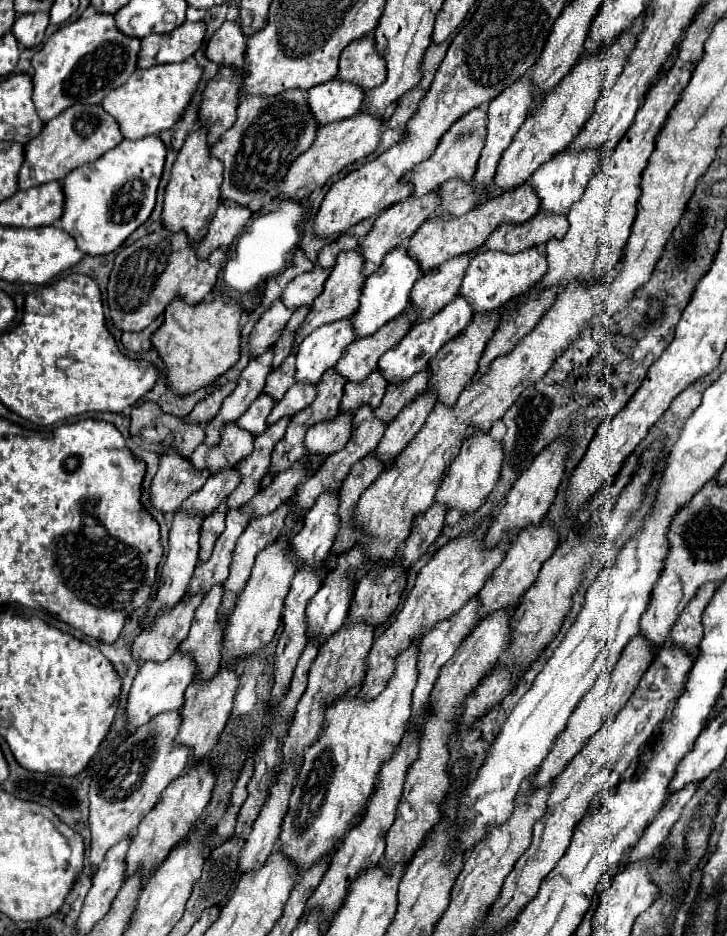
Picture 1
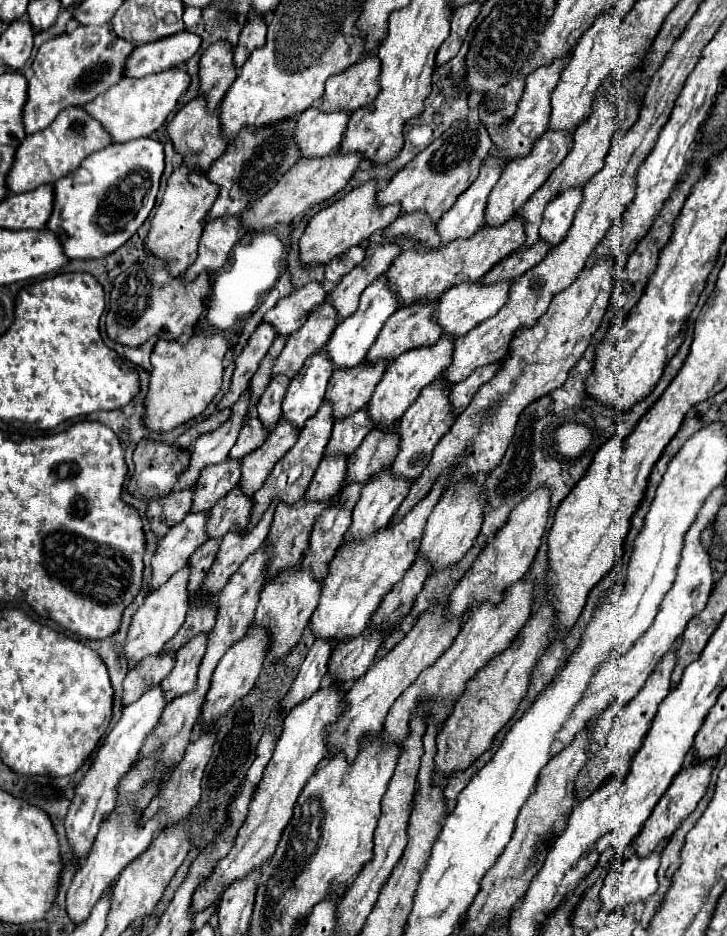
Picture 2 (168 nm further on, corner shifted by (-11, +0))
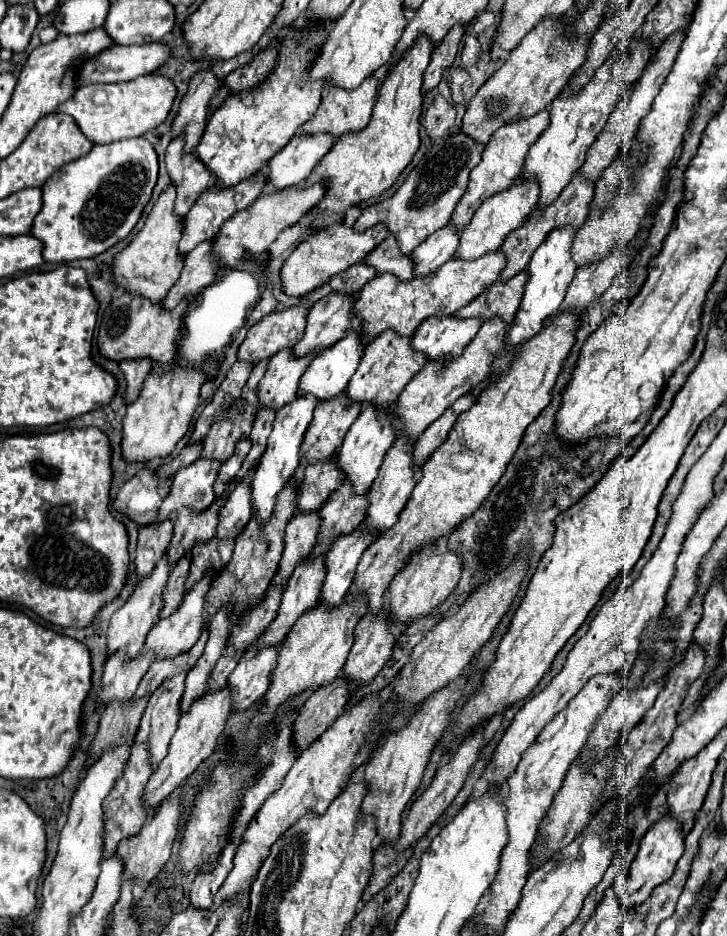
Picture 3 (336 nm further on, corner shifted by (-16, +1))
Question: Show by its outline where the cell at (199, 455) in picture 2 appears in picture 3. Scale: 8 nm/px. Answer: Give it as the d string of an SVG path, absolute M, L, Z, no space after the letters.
M200 459L180 469L172 479L172 489L168 497L162 501L156 521L166 521L172 513L176 513L182 507L200 511L212 505L212 501L216 499L214 481L218 469L220 463L214 459Z

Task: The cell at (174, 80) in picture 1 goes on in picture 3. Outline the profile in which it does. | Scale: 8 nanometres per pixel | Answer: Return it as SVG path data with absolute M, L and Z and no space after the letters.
M142 75L126 83L110 85L80 85L72 99L60 103L58 113L72 115L76 125L92 143L114 143L126 137L140 137L146 131L158 127L176 97L176 87L170 79L160 75Z

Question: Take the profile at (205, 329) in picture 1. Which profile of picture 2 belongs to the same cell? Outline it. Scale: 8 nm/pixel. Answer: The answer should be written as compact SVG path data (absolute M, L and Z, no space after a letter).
M199 330L187 342L159 340L151 354L151 382L145 400L145 424L155 432L167 432L191 418L199 416L217 396L223 384L223 360L229 350L229 340L223 332Z

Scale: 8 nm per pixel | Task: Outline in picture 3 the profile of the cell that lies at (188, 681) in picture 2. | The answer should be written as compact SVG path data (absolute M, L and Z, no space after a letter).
M186 673L164 681L164 685L152 693L142 713L136 743L146 743L150 749L150 765L156 767L168 753L170 739L176 731L180 715L176 715L182 693L184 693Z

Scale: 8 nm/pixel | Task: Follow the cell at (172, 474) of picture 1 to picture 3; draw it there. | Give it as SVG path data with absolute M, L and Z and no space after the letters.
M176 513L164 523L154 523L140 529L136 559L134 559L134 573L138 581L148 577L148 573L152 573L152 569L156 567L156 561L160 561L160 557L164 555L172 537L174 521L176 521Z

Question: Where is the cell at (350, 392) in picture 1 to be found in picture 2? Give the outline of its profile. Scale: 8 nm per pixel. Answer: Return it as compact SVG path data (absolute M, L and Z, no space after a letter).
M367 408L357 410L355 414L351 414L351 418L345 418L343 422L335 422L333 436L327 444L325 454L343 452L343 454L351 456L359 448L359 444L367 436L367 432L373 428L375 426L371 426L371 418L367 418Z

